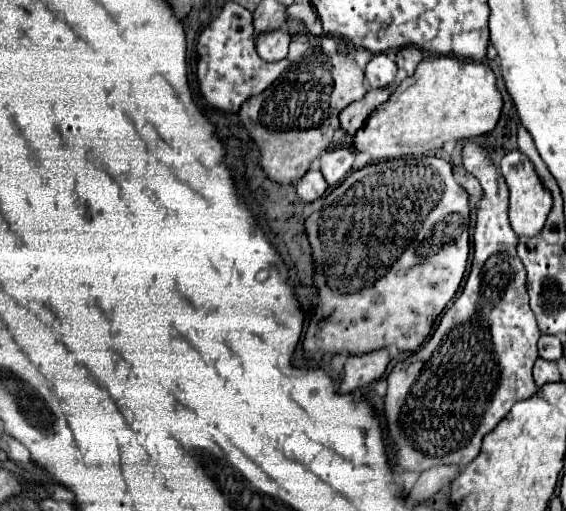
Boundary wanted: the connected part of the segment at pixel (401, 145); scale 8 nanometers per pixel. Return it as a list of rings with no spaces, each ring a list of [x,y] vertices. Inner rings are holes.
[[[425,57],[415,73],[403,79],[395,91],[393,85],[371,89],[363,99],[347,105],[339,121],[353,135],[371,115],[365,129],[355,135],[355,149],[369,153],[373,159],[393,159],[403,155],[437,155],[447,141],[487,135],[495,129],[501,107],[503,99],[489,65],[455,57]]]

